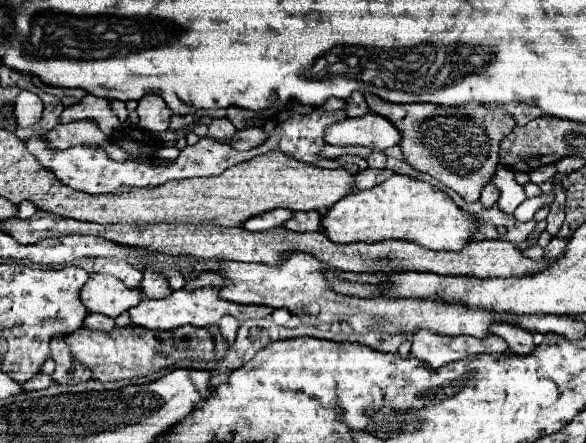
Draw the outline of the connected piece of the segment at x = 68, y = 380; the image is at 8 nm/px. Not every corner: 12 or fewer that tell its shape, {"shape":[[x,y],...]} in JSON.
{"shape":[[61,339],[51,341],[59,385],[77,385],[91,379],[91,371],[69,355]]}

